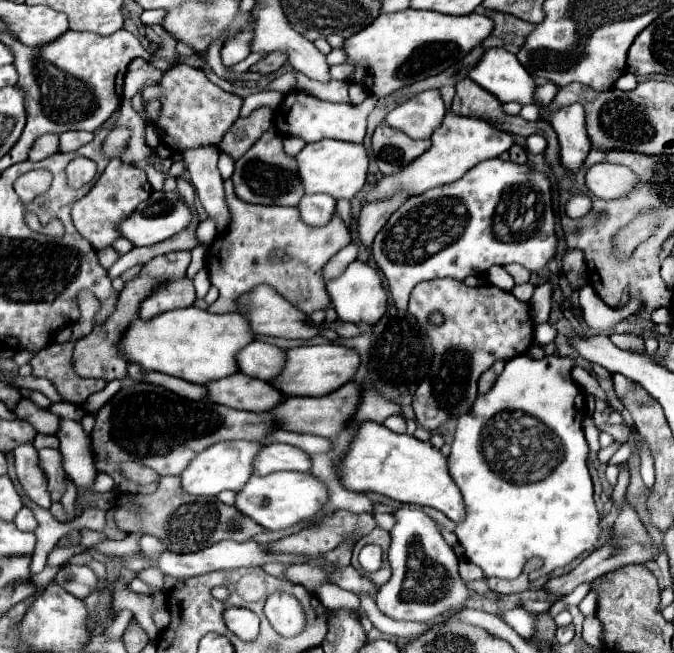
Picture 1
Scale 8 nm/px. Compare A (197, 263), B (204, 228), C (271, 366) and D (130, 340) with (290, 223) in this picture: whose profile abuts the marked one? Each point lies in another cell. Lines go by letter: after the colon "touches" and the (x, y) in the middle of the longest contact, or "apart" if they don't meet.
A: touches (204, 257)
B: touches (212, 240)
C: apart
D: touches (220, 313)

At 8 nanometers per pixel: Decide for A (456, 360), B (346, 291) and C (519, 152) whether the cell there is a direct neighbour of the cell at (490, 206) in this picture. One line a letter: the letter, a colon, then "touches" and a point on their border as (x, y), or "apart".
A: touches (428, 280)
B: touches (381, 273)
C: touches (513, 161)

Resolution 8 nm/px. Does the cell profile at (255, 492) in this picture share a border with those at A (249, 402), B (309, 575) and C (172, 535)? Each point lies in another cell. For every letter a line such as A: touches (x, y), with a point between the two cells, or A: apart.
A: apart
B: apart
C: touches (251, 519)

